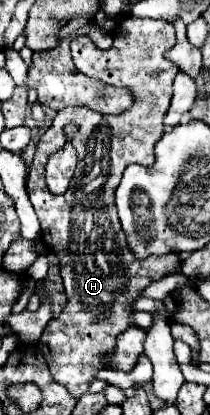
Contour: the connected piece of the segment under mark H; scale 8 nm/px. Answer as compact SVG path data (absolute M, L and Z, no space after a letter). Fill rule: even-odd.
M135 16L121 22L119 42L115 42L109 50L95 48L87 36L75 38L71 42L71 54L73 54L73 62L75 62L77 70L85 76L99 78L101 82L127 88L133 94L135 102L133 102L131 110L125 110L123 114L117 114L117 116L103 116L103 114L91 112L87 108L65 108L65 110L57 112L51 126L39 136L35 160L33 160L29 174L27 174L27 194L29 194L29 200L39 216L39 222L41 222L41 240L61 260L61 278L63 278L65 294L67 294L67 306L63 308L63 312L57 318L51 318L43 336L39 338L39 348L43 350L43 356L49 364L49 370L51 370L55 382L67 386L67 390L71 394L75 394L75 398L81 398L89 390L89 384L93 382L95 374L105 368L101 362L101 356L111 354L115 348L117 334L121 334L123 330L129 328L129 316L131 316L133 302L141 296L141 292L153 280L161 280L165 274L171 274L181 264L179 254L147 256L145 260L139 262L135 258L135 254L129 252L129 248L127 248L127 240L125 240L125 234L121 230L117 210L115 210L115 198L113 198L115 190L121 182L123 170L129 164L138 163L151 168L155 162L153 148L155 148L157 140L163 136L163 118L165 118L167 108L171 104L173 78L179 72L179 68L163 56L165 50L173 48L173 44L175 44L175 28L171 24L161 22L161 20L151 20L151 18L135 18ZM67 124L75 124L79 128L77 134L69 140L77 150L79 162L77 162L77 170L75 170L73 184L69 186L69 190L61 196L55 196L47 190L47 184L45 184L45 164L53 152L57 152L59 148L65 146L65 142L67 142L65 140L65 126Z

